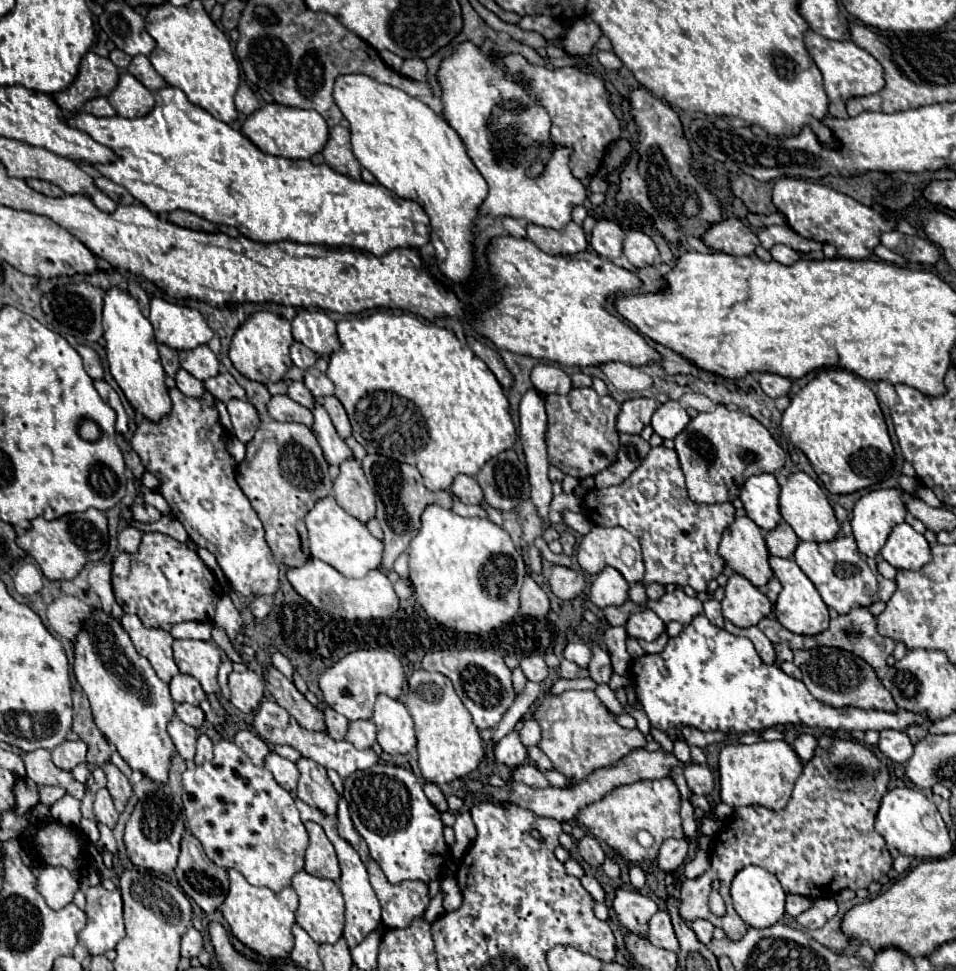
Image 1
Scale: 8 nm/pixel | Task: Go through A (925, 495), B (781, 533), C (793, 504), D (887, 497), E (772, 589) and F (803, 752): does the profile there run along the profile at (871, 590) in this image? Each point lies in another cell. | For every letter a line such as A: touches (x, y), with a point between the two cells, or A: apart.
A: apart
B: touches (795, 548)
C: touches (817, 541)
D: touches (859, 550)
E: apart
F: apart

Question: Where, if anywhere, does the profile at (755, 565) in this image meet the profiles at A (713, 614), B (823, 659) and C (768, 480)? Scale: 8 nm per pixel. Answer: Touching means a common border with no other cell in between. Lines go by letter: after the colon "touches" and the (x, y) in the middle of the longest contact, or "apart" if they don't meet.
A: apart
B: apart
C: touches (755, 523)

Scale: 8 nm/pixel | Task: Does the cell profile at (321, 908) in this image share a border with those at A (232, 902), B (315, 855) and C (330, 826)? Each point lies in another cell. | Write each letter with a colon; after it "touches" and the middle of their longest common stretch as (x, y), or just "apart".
A: touches (298, 900)
B: touches (320, 876)
C: touches (344, 907)

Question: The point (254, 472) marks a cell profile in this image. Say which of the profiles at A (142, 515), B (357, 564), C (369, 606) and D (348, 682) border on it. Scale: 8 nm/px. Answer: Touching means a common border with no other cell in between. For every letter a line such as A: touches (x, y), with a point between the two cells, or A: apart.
A: apart
B: touches (305, 523)
C: touches (299, 566)
D: apart

